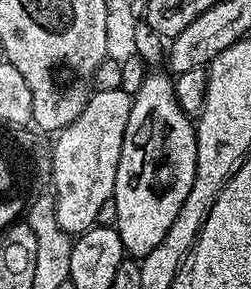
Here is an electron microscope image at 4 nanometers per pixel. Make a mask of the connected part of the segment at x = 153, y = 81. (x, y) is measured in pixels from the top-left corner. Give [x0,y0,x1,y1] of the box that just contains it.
[112,73,196,260]

